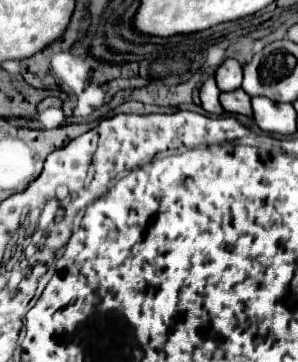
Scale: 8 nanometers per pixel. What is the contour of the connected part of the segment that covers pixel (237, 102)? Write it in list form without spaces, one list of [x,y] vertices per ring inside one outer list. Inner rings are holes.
[[[237,88],[231,92],[221,92],[221,106],[225,108],[225,112],[231,112],[231,114],[253,116],[251,96],[243,88]]]

